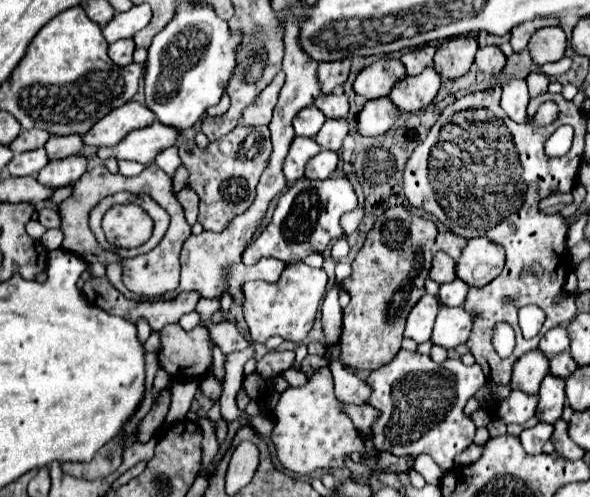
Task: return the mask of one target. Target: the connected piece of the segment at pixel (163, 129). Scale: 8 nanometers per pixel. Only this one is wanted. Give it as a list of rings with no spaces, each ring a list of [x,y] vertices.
[[[156,121],[152,123],[152,127],[144,127],[138,129],[136,133],[130,133],[116,149],[98,149],[98,157],[100,159],[116,157],[116,159],[128,159],[128,161],[138,161],[148,165],[154,163],[160,151],[176,145],[180,137],[182,131]]]

